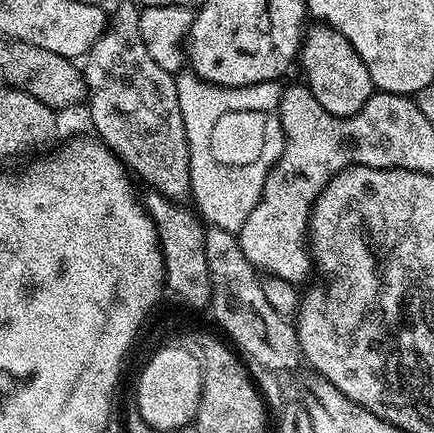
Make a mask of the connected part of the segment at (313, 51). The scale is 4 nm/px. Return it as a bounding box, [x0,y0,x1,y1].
[300,22,376,116]

